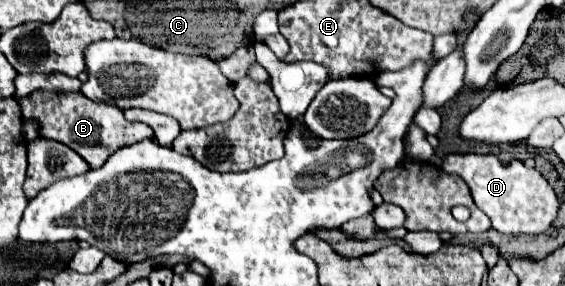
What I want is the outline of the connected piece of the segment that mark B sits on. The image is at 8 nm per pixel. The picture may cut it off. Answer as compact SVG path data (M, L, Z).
M38 90L18 100L22 106L22 114L26 122L38 124L38 134L42 138L50 138L70 146L78 152L90 168L100 168L112 152L126 144L134 144L136 140L152 138L154 132L148 124L142 122L126 122L124 112L118 106L106 102L92 102L80 92L46 92Z

